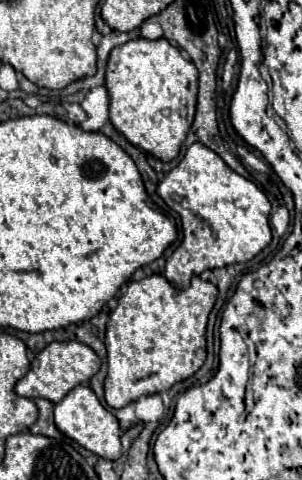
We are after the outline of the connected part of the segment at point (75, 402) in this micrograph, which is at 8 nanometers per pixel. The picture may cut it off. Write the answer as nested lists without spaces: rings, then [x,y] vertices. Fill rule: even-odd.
[[[88,385],[74,387],[60,403],[56,403],[54,419],[56,419],[56,427],[66,437],[74,439],[76,443],[80,443],[88,451],[100,455],[102,459],[110,459],[110,461],[116,461],[120,457],[122,445],[120,445],[120,425],[118,425],[118,419],[98,401],[98,397],[94,395],[94,391]]]

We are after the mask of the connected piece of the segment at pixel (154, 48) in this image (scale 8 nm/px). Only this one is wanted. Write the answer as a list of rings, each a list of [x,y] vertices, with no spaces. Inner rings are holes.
[[[134,39],[112,49],[106,67],[110,121],[132,145],[162,159],[178,157],[196,111],[198,69],[168,39]]]

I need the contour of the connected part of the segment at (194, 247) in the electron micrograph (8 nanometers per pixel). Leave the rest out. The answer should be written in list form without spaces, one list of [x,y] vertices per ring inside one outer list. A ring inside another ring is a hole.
[[[202,143],[188,147],[184,159],[158,185],[158,195],[182,217],[182,243],[166,261],[164,277],[186,289],[194,275],[254,259],[270,241],[270,201],[252,181],[232,171],[220,155]]]

